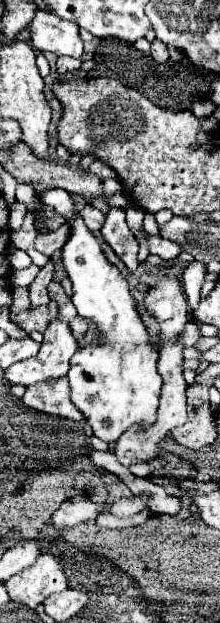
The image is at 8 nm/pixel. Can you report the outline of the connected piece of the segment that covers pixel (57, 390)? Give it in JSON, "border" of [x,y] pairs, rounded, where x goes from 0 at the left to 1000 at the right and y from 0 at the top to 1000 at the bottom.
{"border":[[[300,605],[136,618],[100,644],[118,653],[164,657],[182,663],[236,663],[236,666],[300,669],[345,677],[386,676],[382,666],[364,666],[364,660],[318,640],[318,618]]]}

